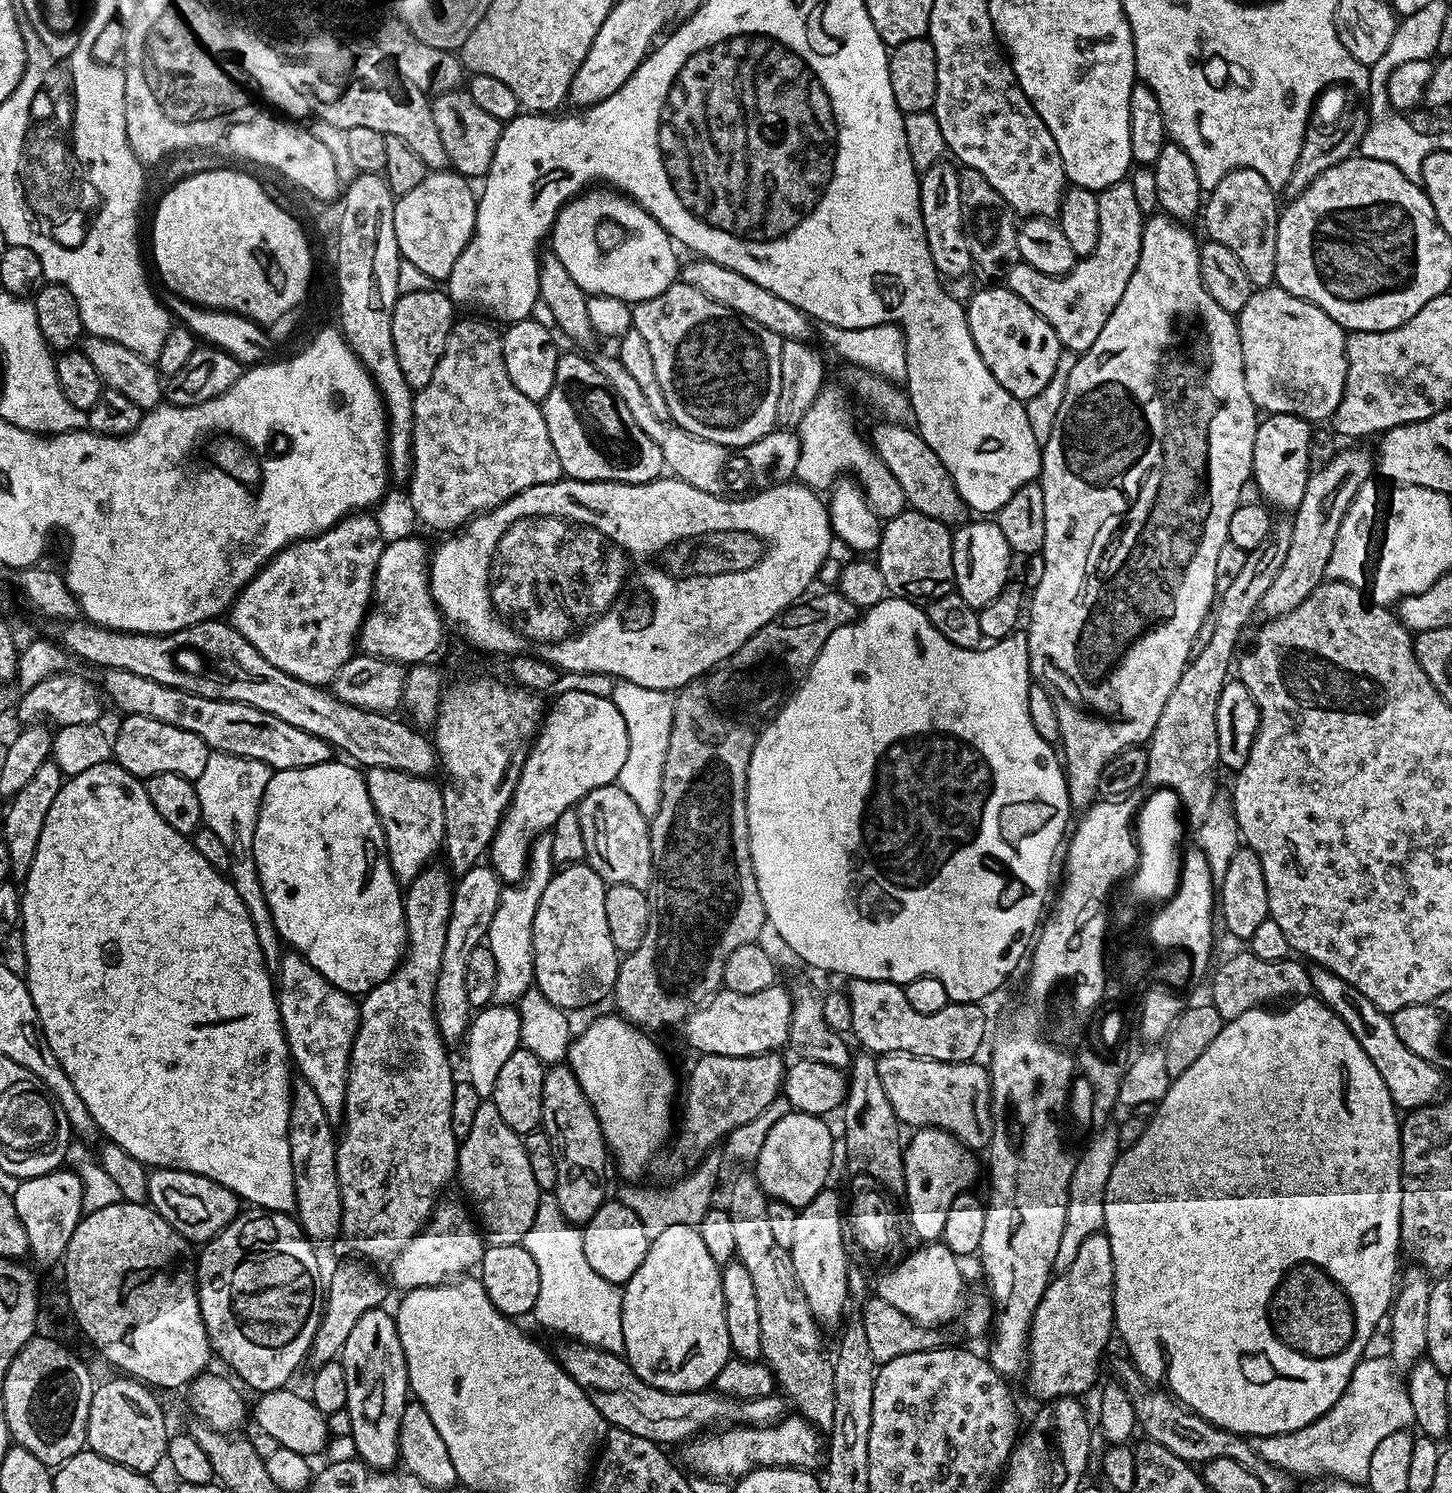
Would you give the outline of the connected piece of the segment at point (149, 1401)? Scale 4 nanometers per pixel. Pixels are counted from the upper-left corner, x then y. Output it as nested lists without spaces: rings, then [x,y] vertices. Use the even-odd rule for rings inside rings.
[[[124,1374],[117,1377],[117,1380],[104,1380],[101,1384],[99,1381],[93,1387],[87,1447],[110,1462],[118,1462],[135,1472],[152,1474],[159,1464],[165,1463],[168,1450],[170,1429],[164,1421],[164,1412],[156,1401],[157,1393],[149,1385]]]

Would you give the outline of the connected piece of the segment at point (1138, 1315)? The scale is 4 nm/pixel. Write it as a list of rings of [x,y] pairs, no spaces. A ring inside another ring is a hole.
[[[1312,994],[1289,1004],[1292,1005],[1285,1012],[1268,1012],[1272,1010],[1258,1007],[1246,1014],[1238,1014],[1238,1018],[1225,1023],[1224,1029],[1218,1034],[1218,1038],[1214,1038],[1214,1042],[1210,1042],[1207,1050],[1199,1056],[1198,1062],[1194,1062],[1194,1066],[1190,1066],[1190,1070],[1186,1070],[1186,1074],[1175,1077],[1175,1080],[1169,1086],[1168,1092],[1160,1099],[1158,1107],[1153,1111],[1150,1121],[1145,1123],[1142,1138],[1138,1138],[1138,1142],[1134,1142],[1134,1146],[1121,1151],[1120,1156],[1116,1160],[1114,1170],[1110,1170],[1110,1182],[1106,1182],[1106,1198],[1104,1199],[1104,1227],[1102,1231],[1104,1235],[1110,1238],[1110,1254],[1114,1258],[1114,1298],[1112,1299],[1114,1302],[1114,1328],[1118,1336],[1124,1339],[1125,1346],[1128,1347],[1129,1353],[1127,1352],[1127,1355],[1132,1363],[1135,1364],[1136,1369],[1151,1384],[1163,1386],[1184,1407],[1189,1408],[1194,1414],[1206,1418],[1214,1426],[1236,1432],[1239,1436],[1245,1438],[1277,1436],[1278,1434],[1286,1434],[1294,1430],[1302,1430],[1302,1426],[1310,1426],[1310,1422],[1322,1418],[1322,1414],[1326,1414],[1326,1410],[1330,1410],[1330,1406],[1334,1406],[1334,1402],[1338,1402],[1338,1398],[1342,1398],[1342,1394],[1356,1369],[1356,1363],[1365,1355],[1366,1349],[1364,1347],[1367,1346],[1368,1339],[1375,1334],[1376,1327],[1379,1324],[1381,1327],[1382,1321],[1389,1315],[1394,1293],[1398,1287],[1396,1255],[1401,1255],[1402,1252],[1400,1242],[1400,1215],[1402,1214],[1402,1182],[1400,1181],[1401,1117],[1398,1115],[1396,1104],[1391,1100],[1390,1091],[1386,1088],[1382,1075],[1378,1074],[1378,1069],[1374,1066],[1374,1062],[1367,1057],[1366,1051],[1358,1044],[1358,1038],[1354,1038],[1354,1034],[1350,1034],[1346,1022],[1342,1022],[1342,1018],[1338,1018],[1338,1014],[1334,1014],[1334,1010],[1330,1010],[1325,1006],[1323,1000]],[[1297,1264],[1312,1264],[1315,1268],[1325,1269],[1330,1279],[1345,1292],[1349,1302],[1352,1304],[1352,1313],[1356,1319],[1356,1332],[1352,1336],[1352,1341],[1336,1356],[1322,1358],[1321,1360],[1315,1360],[1313,1356],[1304,1356],[1300,1352],[1294,1351],[1290,1346],[1283,1344],[1276,1337],[1276,1331],[1273,1330],[1271,1323],[1269,1323],[1268,1303],[1271,1302],[1272,1296],[1276,1293],[1276,1288],[1280,1285],[1280,1279],[1284,1277],[1285,1270],[1291,1270]]]

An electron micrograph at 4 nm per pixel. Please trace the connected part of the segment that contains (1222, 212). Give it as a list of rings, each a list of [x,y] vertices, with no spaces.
[[[1239,168],[1233,172],[1226,172],[1221,180],[1217,180],[1216,184],[1210,190],[1210,195],[1212,196],[1203,201],[1202,204],[1202,217],[1204,216],[1204,228],[1208,233],[1206,233],[1207,239],[1213,240],[1214,242],[1222,242],[1222,246],[1229,248],[1236,257],[1238,257],[1238,262],[1242,262],[1242,270],[1246,270],[1246,278],[1250,278],[1253,289],[1257,288],[1267,288],[1276,279],[1276,251],[1278,250],[1278,222],[1280,221],[1280,212],[1278,211],[1278,204],[1276,208],[1276,196],[1272,193],[1273,185],[1264,177],[1264,173],[1258,170],[1250,170],[1249,168]]]

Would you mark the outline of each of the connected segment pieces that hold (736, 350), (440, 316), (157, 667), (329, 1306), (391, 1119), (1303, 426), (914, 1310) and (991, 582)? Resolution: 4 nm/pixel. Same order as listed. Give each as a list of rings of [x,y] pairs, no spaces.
[[[677,282],[671,284],[662,294],[652,300],[643,300],[641,304],[632,309],[632,326],[646,338],[650,345],[650,354],[654,354],[654,370],[658,373],[658,386],[662,386],[662,398],[666,398],[668,415],[673,424],[690,434],[698,434],[698,438],[706,438],[706,442],[718,442],[718,446],[729,450],[739,450],[758,442],[758,438],[766,438],[777,427],[778,418],[778,393],[782,391],[782,346],[784,340],[774,334],[774,330],[766,330],[762,322],[754,322],[754,318],[746,318],[726,306],[722,302],[714,302],[714,298],[706,298],[702,290],[694,290],[694,286]]]
[[[435,287],[430,290],[418,290],[418,294],[402,294],[394,306],[394,318],[392,329],[394,330],[394,354],[398,354],[398,366],[408,374],[408,382],[413,389],[419,390],[434,378],[434,370],[446,350],[446,338],[450,338],[450,330],[458,316],[457,305],[452,303],[452,297],[447,291],[437,290]]]
[[[83,618],[73,619],[63,628],[63,647],[75,659],[77,656],[99,670],[126,670],[138,674],[138,678],[150,678],[162,686],[193,692],[202,698],[233,700],[266,710],[266,714],[274,714],[274,718],[282,718],[282,722],[290,722],[290,726],[298,726],[298,730],[328,741],[333,749],[340,751],[341,748],[349,761],[365,769],[389,768],[426,777],[437,771],[436,745],[424,737],[427,735],[423,731],[403,719],[392,720],[396,718],[383,712],[346,704],[327,687],[307,684],[286,674],[286,670],[278,670],[278,666],[266,662],[227,619],[203,620],[161,636],[103,628]]]
[[[352,1260],[340,1263],[333,1270],[330,1280],[327,1279],[324,1312],[306,1357],[311,1369],[318,1369],[326,1362],[337,1359],[345,1346],[347,1335],[354,1330],[354,1325],[362,1314],[368,1309],[381,1307],[386,1302],[384,1300],[389,1288],[387,1281],[384,1282],[365,1261]]]
[[[436,867],[423,868],[418,874],[418,878],[414,878],[406,886],[403,897],[408,943],[404,955],[399,966],[390,974],[390,978],[386,978],[378,986],[374,986],[370,991],[363,993],[362,999],[359,1001],[360,1025],[356,1031],[356,1037],[352,1043],[352,1053],[348,1059],[348,1085],[344,1095],[344,1114],[342,1117],[344,1133],[342,1131],[339,1133],[336,1146],[336,1173],[340,1187],[340,1230],[343,1239],[348,1239],[349,1246],[357,1252],[355,1255],[368,1262],[375,1262],[374,1260],[391,1262],[432,1219],[432,1211],[442,1196],[440,1191],[447,1186],[448,1179],[451,1178],[452,1180],[457,1175],[457,1161],[454,1159],[454,1153],[457,1151],[458,1141],[450,1126],[450,1102],[454,1098],[454,1086],[457,1081],[452,1077],[452,1064],[448,1061],[449,1049],[440,1036],[434,1014],[434,990],[438,986],[438,974],[442,970],[442,950],[446,947],[446,922],[450,922],[454,880],[447,867]]]
[[[1277,412],[1265,415],[1257,423],[1251,479],[1254,484],[1256,480],[1257,490],[1265,496],[1263,499],[1273,509],[1294,510],[1302,502],[1302,494],[1306,494],[1306,482],[1310,475],[1307,447],[1310,446],[1313,429],[1313,425],[1301,416]]]
[[[928,1242],[916,1247],[920,1248],[914,1249],[901,1264],[896,1264],[889,1272],[881,1274],[880,1281],[877,1284],[875,1281],[874,1292],[890,1302],[894,1310],[906,1314],[906,1318],[910,1318],[915,1324],[939,1329],[940,1324],[947,1320],[955,1321],[962,1308],[965,1292],[964,1276],[960,1273],[961,1261],[942,1242]]]
[[[972,518],[961,523],[952,533],[952,549],[954,550],[954,591],[970,606],[977,610],[985,608],[1008,585],[1012,572],[1012,547],[1006,542],[1006,534],[1002,534],[999,523],[988,518]]]

